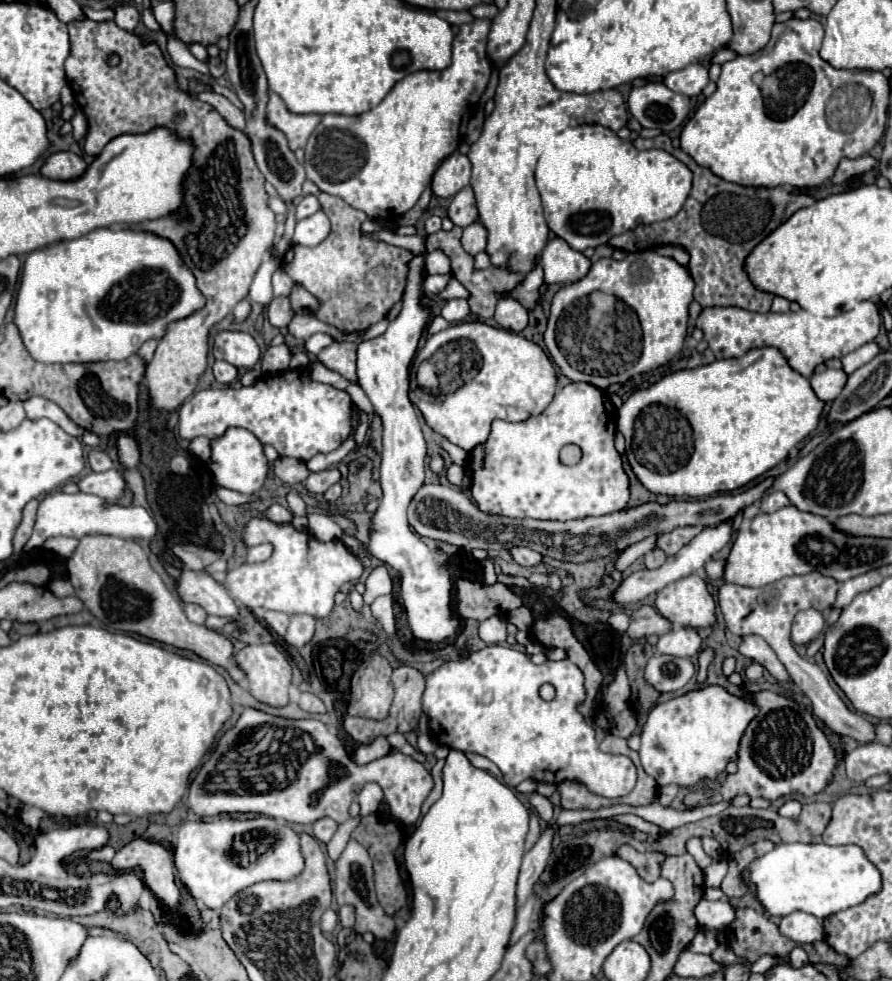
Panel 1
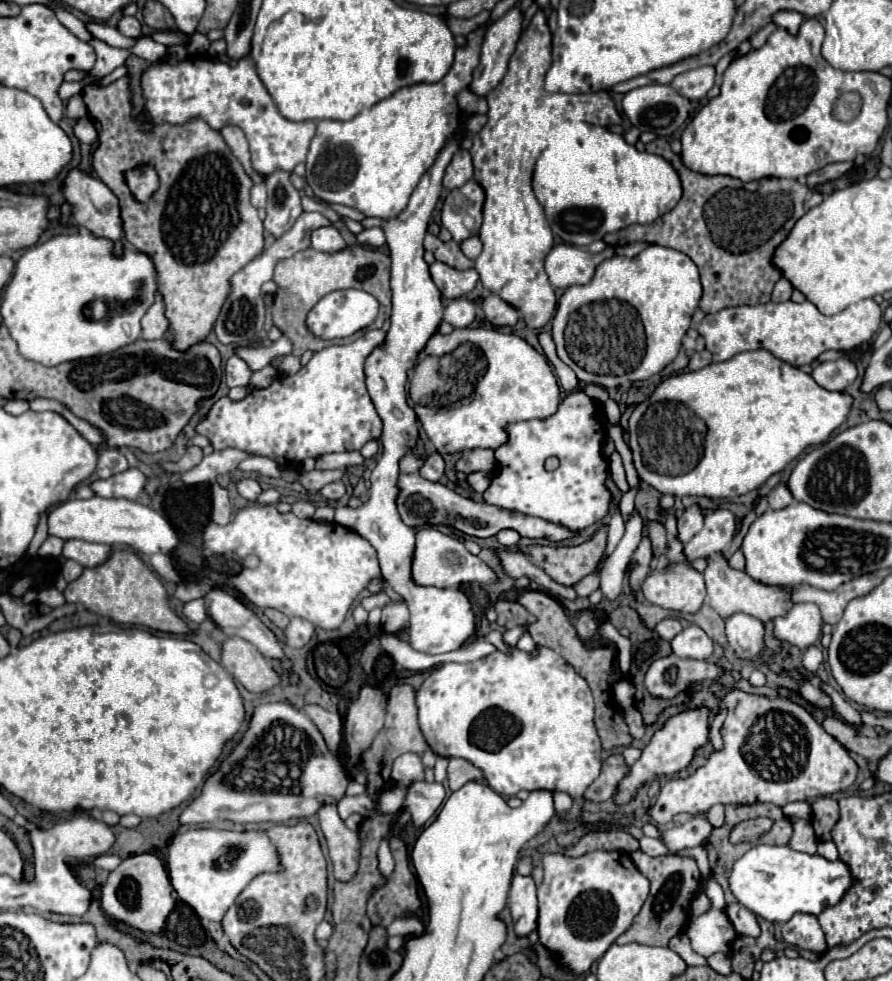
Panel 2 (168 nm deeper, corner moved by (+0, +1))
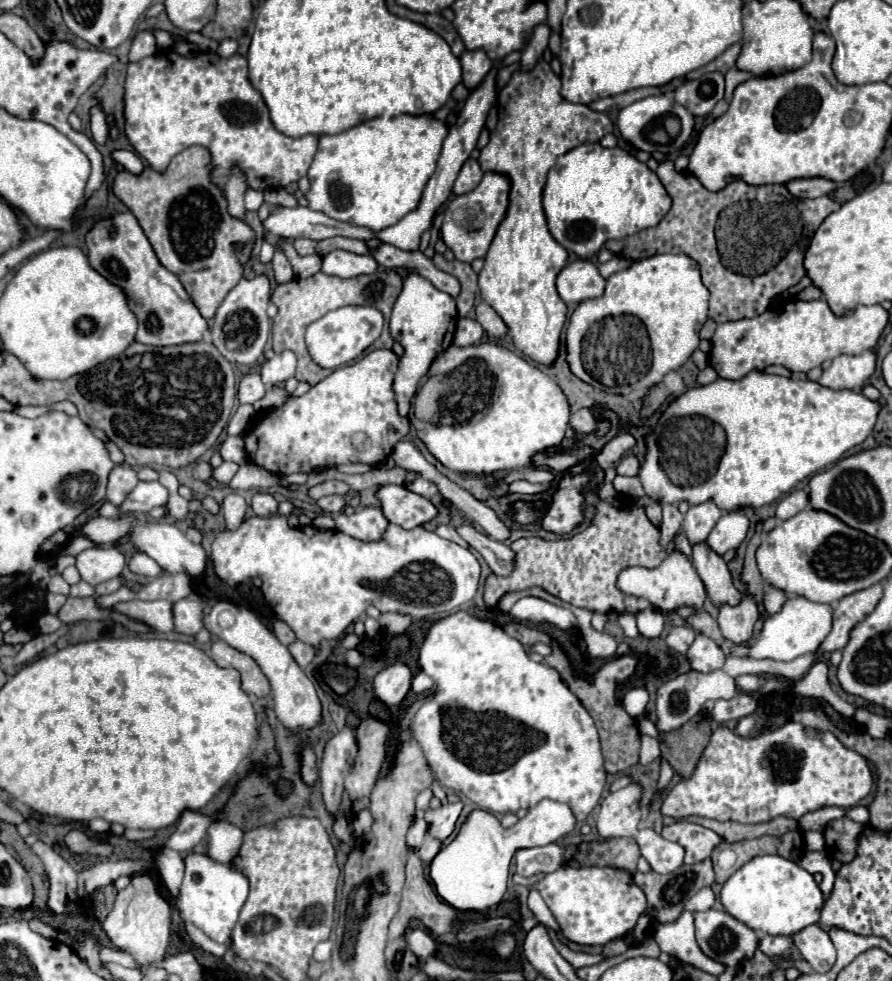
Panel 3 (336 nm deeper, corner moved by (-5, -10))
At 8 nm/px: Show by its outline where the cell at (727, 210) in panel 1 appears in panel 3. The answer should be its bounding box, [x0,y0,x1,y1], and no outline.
[604,161,840,323]

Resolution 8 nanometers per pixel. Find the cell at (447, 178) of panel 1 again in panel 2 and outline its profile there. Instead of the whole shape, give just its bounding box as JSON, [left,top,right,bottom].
[443,150,473,190]

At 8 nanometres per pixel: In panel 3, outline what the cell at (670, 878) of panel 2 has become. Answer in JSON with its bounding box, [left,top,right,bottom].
[634,859,714,923]

